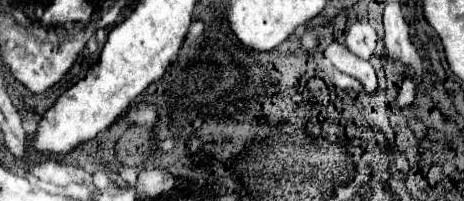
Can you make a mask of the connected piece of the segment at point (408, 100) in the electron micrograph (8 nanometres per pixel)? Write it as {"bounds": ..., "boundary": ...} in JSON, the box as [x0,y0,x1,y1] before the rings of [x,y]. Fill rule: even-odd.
{"bounds":[397,78,417,106],"boundary":[[[405,78],[403,84],[401,84],[401,90],[399,90],[399,96],[397,96],[397,106],[409,106],[409,104],[413,104],[415,94],[417,94],[415,82],[411,78]]]}

